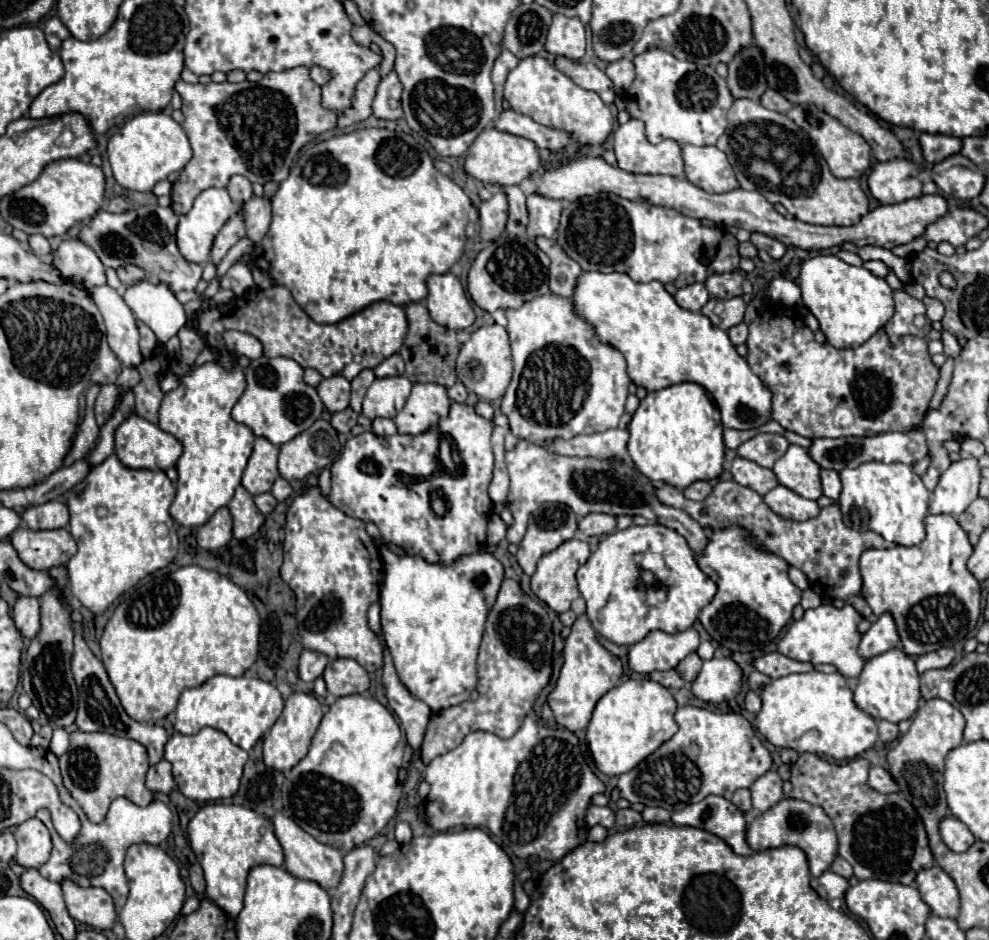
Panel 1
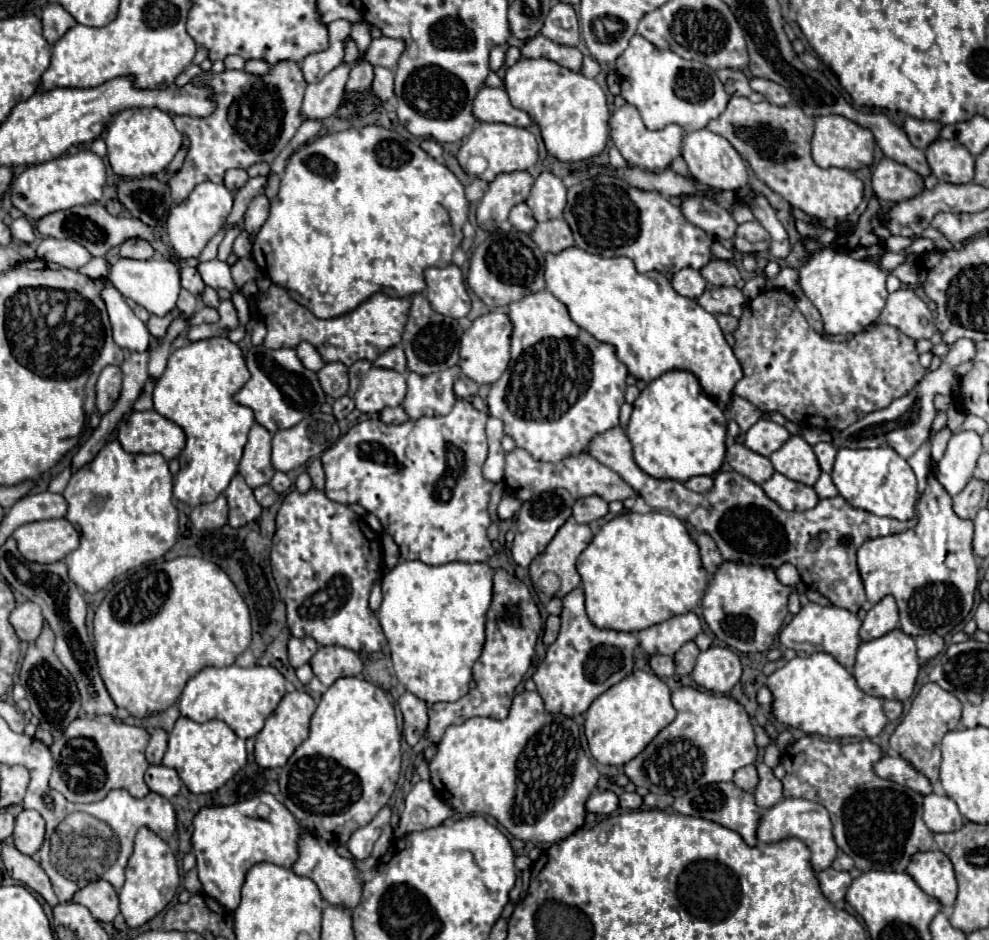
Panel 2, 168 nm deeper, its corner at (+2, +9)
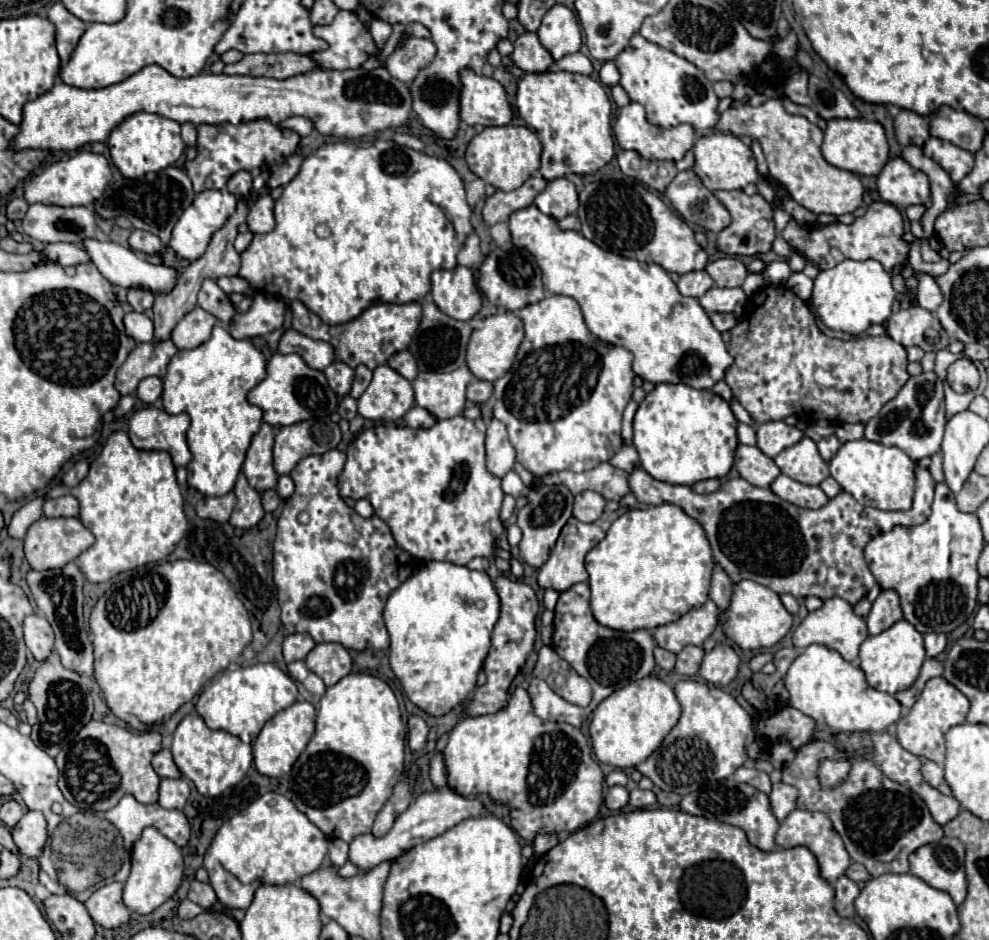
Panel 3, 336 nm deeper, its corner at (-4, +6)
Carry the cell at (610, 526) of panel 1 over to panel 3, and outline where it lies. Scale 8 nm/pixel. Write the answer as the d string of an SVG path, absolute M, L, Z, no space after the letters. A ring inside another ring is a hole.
M586 490L586 492L576 496L574 516L580 522L596 522L602 516L604 508L606 508L606 500L600 494L594 494L592 490Z

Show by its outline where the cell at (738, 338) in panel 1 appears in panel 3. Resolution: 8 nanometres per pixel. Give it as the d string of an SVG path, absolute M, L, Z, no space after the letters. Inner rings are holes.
M716 312L716 314L710 314L710 320L712 320L712 324L714 324L720 332L732 330L732 328L738 324L738 320L736 320L734 314L720 314L720 312Z

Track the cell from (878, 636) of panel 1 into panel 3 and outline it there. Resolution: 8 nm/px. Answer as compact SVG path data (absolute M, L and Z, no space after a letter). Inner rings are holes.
M882 590L880 596L876 598L876 602L872 604L872 610L866 618L868 632L872 636L876 636L900 620L902 620L902 608L898 602L898 594L894 590Z

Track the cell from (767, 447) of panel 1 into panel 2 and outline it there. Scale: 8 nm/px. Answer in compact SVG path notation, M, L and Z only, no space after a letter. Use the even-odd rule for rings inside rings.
M760 419L758 423L754 423L746 435L744 435L744 445L748 449L752 449L754 453L760 453L764 457L772 455L774 451L778 451L784 441L790 437L790 433L786 435L786 427L776 425L772 421L764 421Z

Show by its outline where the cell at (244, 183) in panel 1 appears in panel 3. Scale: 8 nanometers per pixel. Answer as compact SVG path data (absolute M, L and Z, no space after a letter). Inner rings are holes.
M240 170L240 172L236 172L230 180L228 180L228 186L226 186L236 198L242 198L242 196L246 196L250 190L252 190L252 176L250 176L250 172L244 172L244 170Z

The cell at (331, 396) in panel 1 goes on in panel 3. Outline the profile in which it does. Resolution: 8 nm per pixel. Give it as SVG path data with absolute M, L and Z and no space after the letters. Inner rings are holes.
M332 362L326 370L324 370L330 388L338 394L338 396L346 396L350 392L352 386L352 378L354 378L354 370L350 366L346 366L344 362Z

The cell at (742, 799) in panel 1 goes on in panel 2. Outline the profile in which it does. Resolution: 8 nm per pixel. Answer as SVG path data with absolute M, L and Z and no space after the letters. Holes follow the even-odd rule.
M748 765L748 767L742 767L734 773L734 779L732 779L740 789L744 791L754 791L756 785L758 785L758 771L754 765Z

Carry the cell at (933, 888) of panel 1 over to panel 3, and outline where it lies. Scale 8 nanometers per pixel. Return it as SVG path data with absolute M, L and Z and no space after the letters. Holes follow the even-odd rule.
M942 838L936 844L926 844L910 856L910 872L922 878L936 890L952 896L960 906L966 898L964 876L964 846L956 838Z

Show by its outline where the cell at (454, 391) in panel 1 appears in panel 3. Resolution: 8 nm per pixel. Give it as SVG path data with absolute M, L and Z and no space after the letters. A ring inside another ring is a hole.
M472 380L468 390L466 390L466 398L474 404L482 404L486 402L488 398L492 396L492 384L490 382L484 382L484 380Z

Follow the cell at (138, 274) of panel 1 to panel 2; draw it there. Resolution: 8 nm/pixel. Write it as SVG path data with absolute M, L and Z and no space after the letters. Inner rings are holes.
M132 237L132 239L126 239L126 241L120 245L120 257L150 259L150 257L156 257L156 251L154 251L154 247L152 247L146 239Z

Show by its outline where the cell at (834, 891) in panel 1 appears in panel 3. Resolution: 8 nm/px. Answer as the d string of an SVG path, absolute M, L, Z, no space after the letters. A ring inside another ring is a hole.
M840 876L834 884L834 890L836 890L836 912L840 916L846 916L846 918L852 918L854 916L854 898L858 896L860 888L856 882L852 882L850 878L846 876Z

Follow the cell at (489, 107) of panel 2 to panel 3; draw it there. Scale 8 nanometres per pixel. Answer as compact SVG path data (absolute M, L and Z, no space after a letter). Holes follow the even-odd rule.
M462 70L460 78L460 118L466 124L506 126L512 122L512 106L500 82L496 82L494 78L478 76L472 70Z

